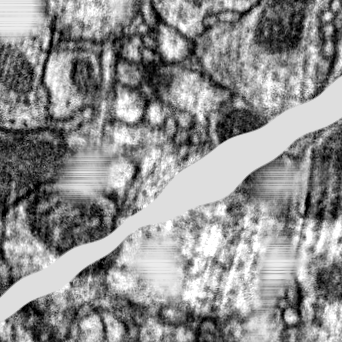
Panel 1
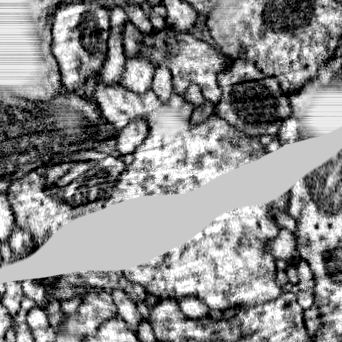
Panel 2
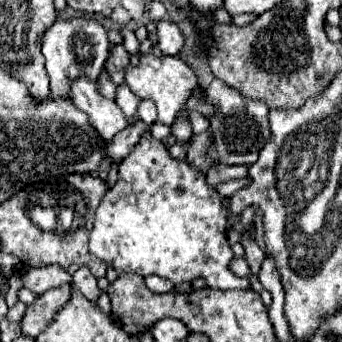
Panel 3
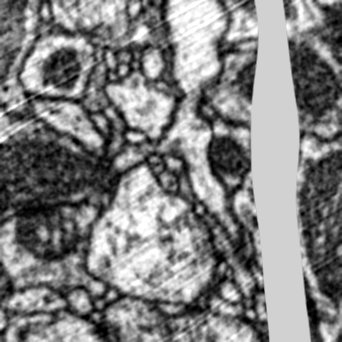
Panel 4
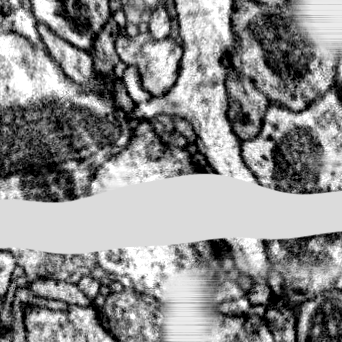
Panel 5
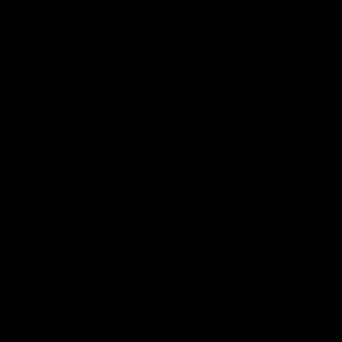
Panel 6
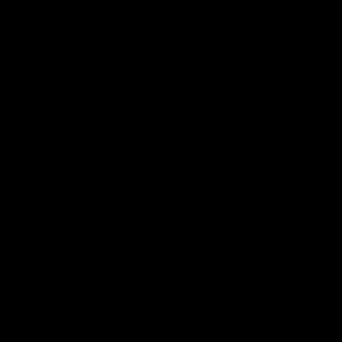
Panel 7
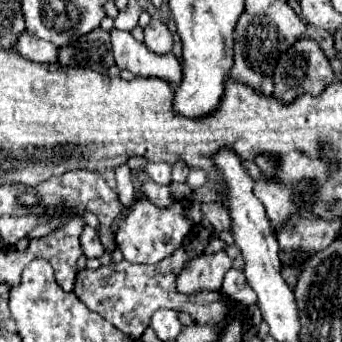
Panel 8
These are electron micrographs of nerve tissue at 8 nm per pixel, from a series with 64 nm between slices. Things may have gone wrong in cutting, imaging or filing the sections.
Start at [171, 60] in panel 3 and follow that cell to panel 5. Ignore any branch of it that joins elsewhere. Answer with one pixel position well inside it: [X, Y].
[159, 60]

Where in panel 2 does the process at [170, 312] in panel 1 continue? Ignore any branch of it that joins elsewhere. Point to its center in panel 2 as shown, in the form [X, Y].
[194, 309]

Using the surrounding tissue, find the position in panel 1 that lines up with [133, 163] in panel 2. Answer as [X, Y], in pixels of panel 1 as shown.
[126, 204]

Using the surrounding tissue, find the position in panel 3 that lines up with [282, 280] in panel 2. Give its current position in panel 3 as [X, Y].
[245, 271]

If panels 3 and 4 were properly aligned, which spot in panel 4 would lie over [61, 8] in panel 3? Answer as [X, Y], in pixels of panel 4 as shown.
[50, 34]

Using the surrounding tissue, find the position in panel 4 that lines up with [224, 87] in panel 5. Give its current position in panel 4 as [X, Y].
[212, 131]

